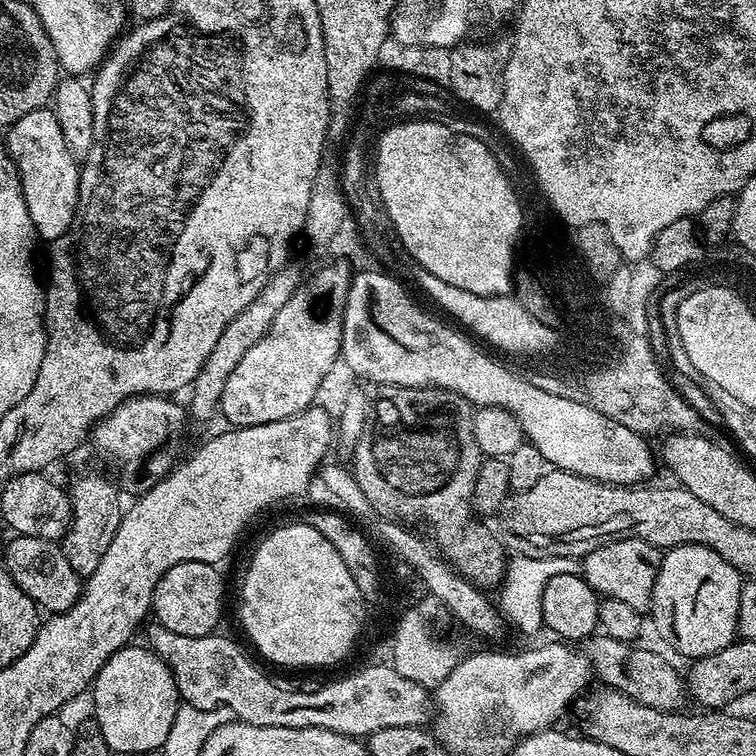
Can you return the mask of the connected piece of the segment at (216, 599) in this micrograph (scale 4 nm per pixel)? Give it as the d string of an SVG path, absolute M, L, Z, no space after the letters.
M183 560L181 564L170 566L166 574L156 583L150 605L151 615L155 623L162 625L166 630L183 636L210 636L217 631L220 624L220 615L224 612L224 580L220 577L221 569L214 564Z

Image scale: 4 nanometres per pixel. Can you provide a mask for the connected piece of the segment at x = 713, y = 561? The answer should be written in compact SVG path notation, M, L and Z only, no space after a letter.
M683 544L661 555L650 617L672 648L689 661L714 654L737 639L742 573L714 550Z

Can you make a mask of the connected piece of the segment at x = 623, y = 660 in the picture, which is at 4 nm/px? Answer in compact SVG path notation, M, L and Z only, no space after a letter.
M596 634L587 641L586 655L592 663L595 679L601 685L617 688L622 694L634 698L640 704L663 712L678 712L689 699L685 677L670 661L648 648L632 648L627 640L615 640L603 634Z

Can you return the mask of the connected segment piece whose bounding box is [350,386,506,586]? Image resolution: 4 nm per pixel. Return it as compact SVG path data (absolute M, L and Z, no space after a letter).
M394 388L379 389L380 397L374 400L374 426L365 431L351 453L350 471L356 477L362 494L370 502L377 517L393 522L421 520L428 524L431 539L444 559L477 586L499 585L504 579L506 549L488 528L479 524L472 506L474 482L482 463L482 455L475 442L472 429L473 405L445 388Z

